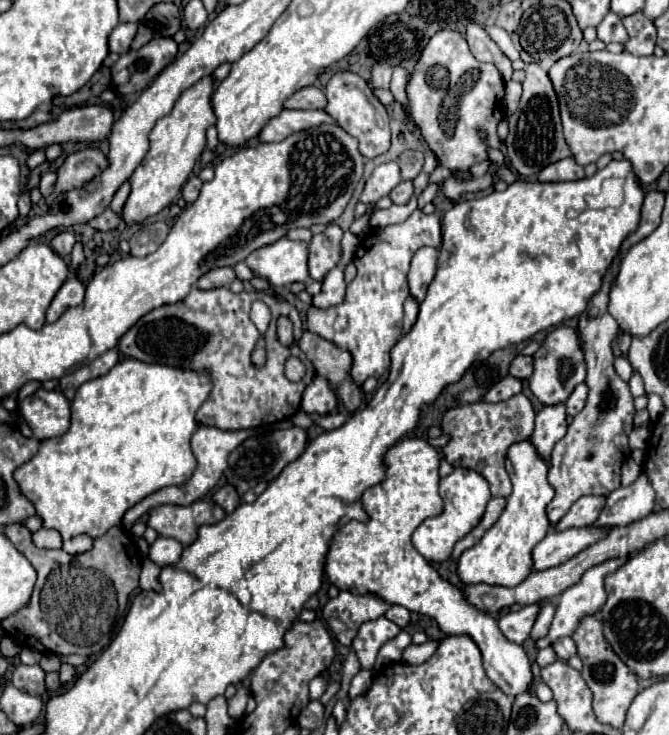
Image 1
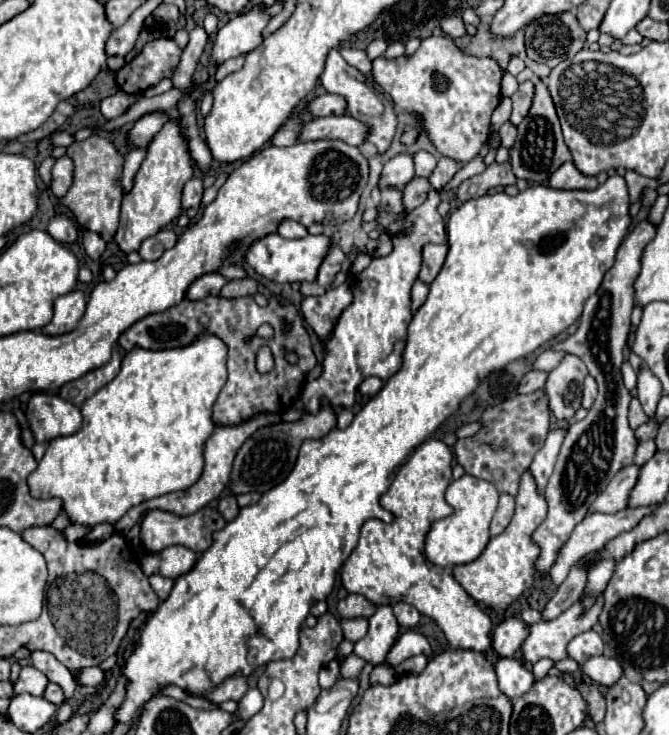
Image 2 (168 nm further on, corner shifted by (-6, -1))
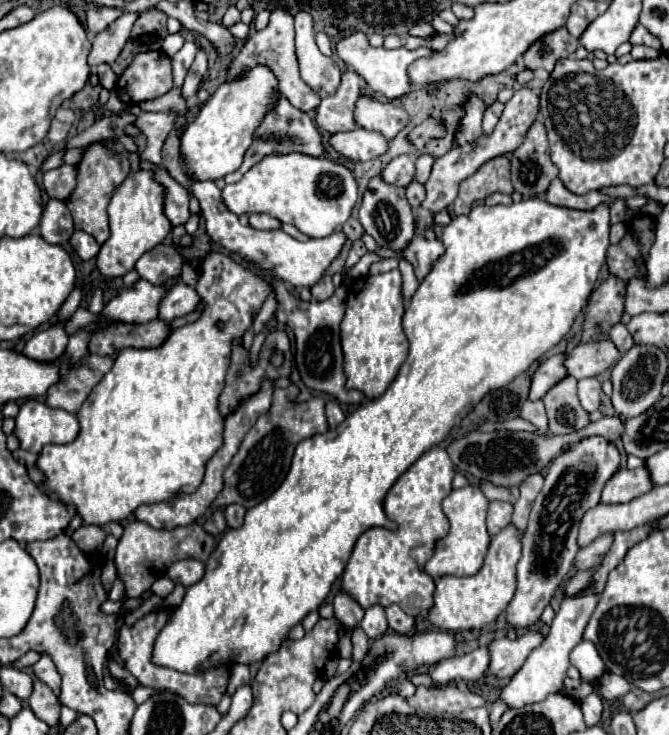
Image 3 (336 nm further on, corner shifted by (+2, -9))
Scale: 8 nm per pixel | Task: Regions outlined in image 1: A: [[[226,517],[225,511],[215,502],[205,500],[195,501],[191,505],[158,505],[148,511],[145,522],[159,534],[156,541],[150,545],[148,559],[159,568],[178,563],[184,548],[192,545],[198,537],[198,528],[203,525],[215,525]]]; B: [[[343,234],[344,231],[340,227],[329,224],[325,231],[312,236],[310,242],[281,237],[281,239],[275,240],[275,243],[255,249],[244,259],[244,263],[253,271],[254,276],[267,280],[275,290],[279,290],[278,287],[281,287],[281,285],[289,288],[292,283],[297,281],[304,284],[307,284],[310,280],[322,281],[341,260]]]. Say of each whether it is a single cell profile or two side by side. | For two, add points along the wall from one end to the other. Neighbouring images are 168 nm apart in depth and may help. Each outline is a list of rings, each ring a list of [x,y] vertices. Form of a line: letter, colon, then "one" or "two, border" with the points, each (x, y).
A: two, border (159, 536), (174, 537), (184, 547)
B: two, border (310, 242), (307, 252), (307, 272), (310, 279)

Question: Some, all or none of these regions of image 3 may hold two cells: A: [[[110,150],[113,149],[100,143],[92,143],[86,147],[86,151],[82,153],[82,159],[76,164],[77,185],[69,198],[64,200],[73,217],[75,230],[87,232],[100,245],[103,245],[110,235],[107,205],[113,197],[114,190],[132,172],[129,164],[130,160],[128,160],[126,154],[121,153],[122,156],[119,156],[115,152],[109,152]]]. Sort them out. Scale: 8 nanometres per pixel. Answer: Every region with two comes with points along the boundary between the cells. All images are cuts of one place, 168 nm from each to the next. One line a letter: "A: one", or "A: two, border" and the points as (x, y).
A: one

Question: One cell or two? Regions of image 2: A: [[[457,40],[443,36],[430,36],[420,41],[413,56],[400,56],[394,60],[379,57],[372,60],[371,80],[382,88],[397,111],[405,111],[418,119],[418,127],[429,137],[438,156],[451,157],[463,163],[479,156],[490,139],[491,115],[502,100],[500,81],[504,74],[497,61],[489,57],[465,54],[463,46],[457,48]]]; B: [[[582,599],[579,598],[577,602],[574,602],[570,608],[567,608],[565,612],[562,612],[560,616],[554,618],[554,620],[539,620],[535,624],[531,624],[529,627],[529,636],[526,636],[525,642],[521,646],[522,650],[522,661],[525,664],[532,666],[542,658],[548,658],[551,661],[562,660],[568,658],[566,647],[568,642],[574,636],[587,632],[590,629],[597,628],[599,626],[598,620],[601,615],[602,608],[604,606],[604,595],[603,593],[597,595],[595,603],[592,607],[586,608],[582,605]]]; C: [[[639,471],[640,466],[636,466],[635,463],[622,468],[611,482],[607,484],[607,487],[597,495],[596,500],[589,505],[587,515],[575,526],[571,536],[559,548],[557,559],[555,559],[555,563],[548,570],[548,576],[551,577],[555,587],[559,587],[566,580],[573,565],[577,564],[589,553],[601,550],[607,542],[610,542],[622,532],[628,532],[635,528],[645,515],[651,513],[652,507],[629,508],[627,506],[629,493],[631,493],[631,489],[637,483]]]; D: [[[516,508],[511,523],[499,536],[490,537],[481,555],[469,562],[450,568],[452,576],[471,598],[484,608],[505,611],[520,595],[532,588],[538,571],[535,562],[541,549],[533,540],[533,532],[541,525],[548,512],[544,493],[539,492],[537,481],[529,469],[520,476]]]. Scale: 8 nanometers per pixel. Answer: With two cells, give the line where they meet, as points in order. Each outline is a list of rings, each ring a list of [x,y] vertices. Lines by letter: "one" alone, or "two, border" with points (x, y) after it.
A: one
B: one
C: two, border (627, 507), (612, 513), (594, 511), (587, 515)
D: one

